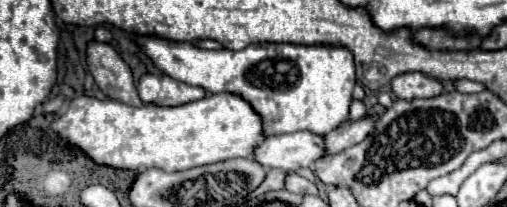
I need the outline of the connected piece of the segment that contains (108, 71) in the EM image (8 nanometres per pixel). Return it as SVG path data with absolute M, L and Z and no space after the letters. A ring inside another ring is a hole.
M90 41L86 47L86 63L96 85L106 97L136 107L142 105L132 81L132 71L112 45Z

